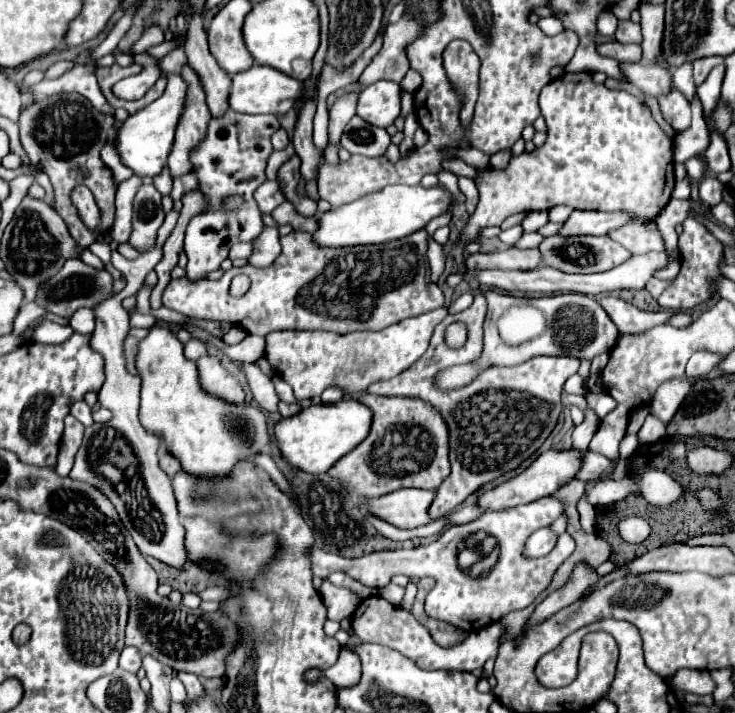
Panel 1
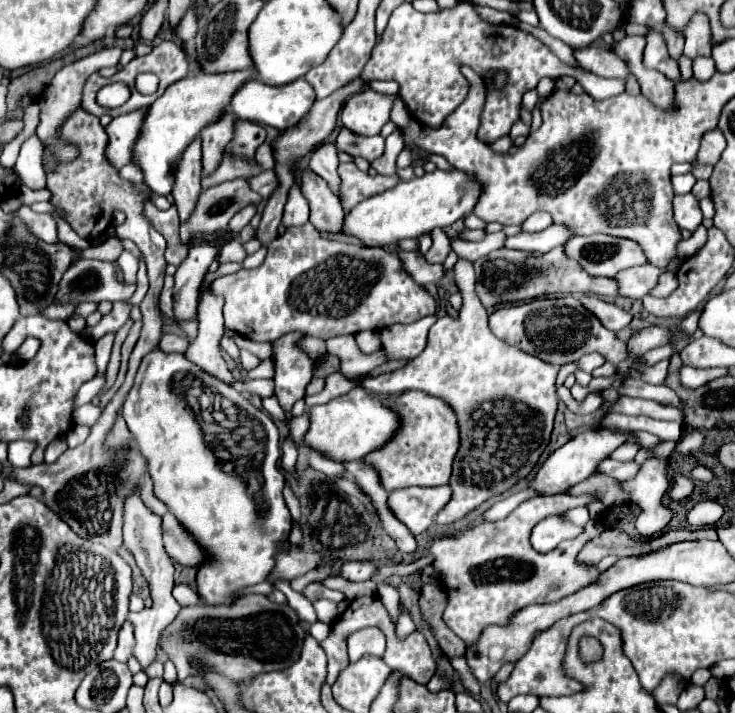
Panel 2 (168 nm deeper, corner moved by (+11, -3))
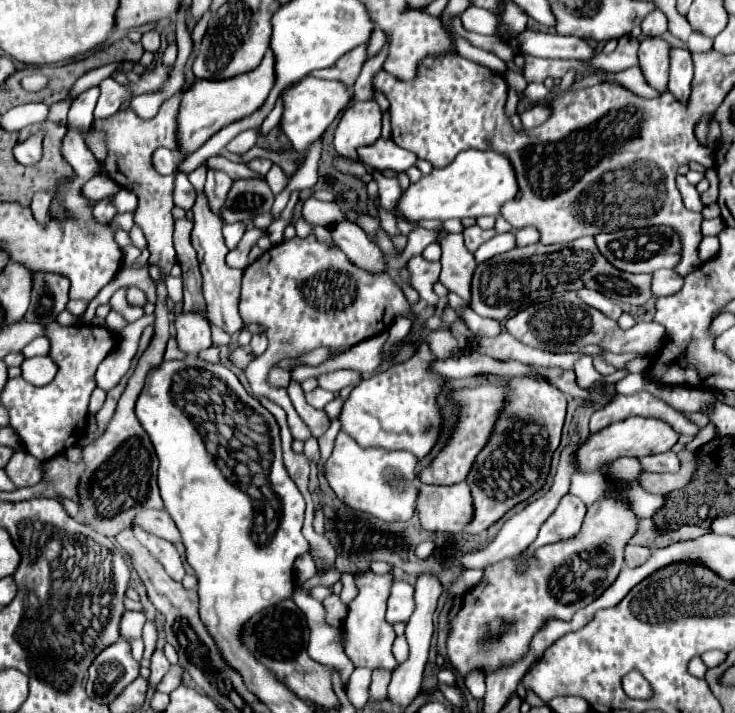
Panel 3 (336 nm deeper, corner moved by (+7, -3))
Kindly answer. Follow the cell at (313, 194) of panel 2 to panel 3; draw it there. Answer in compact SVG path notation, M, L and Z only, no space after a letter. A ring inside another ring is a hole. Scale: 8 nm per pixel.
M342 220L330 232L332 232L332 238L338 244L338 248L356 266L360 266L362 270L368 270L370 274L386 272L384 252L380 252L380 246L376 246L374 242L368 240L368 236L364 234L364 230L360 230L360 226L356 226L348 220Z

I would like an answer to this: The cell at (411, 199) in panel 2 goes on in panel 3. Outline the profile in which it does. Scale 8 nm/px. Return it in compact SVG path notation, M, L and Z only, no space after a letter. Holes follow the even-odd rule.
M464 150L452 164L432 174L422 176L400 196L398 208L406 220L448 220L448 218L478 218L484 214L500 214L500 206L518 194L516 174L506 154L492 150Z

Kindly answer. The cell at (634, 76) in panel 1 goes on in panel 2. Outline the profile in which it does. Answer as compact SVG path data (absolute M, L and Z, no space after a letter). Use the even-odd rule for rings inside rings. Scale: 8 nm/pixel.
M588 46L584 50L578 50L574 52L578 64L592 72L592 74L598 74L602 78L626 78L630 76L630 70L628 70L628 64L618 58L612 50L604 50L604 48L596 48L596 46Z

